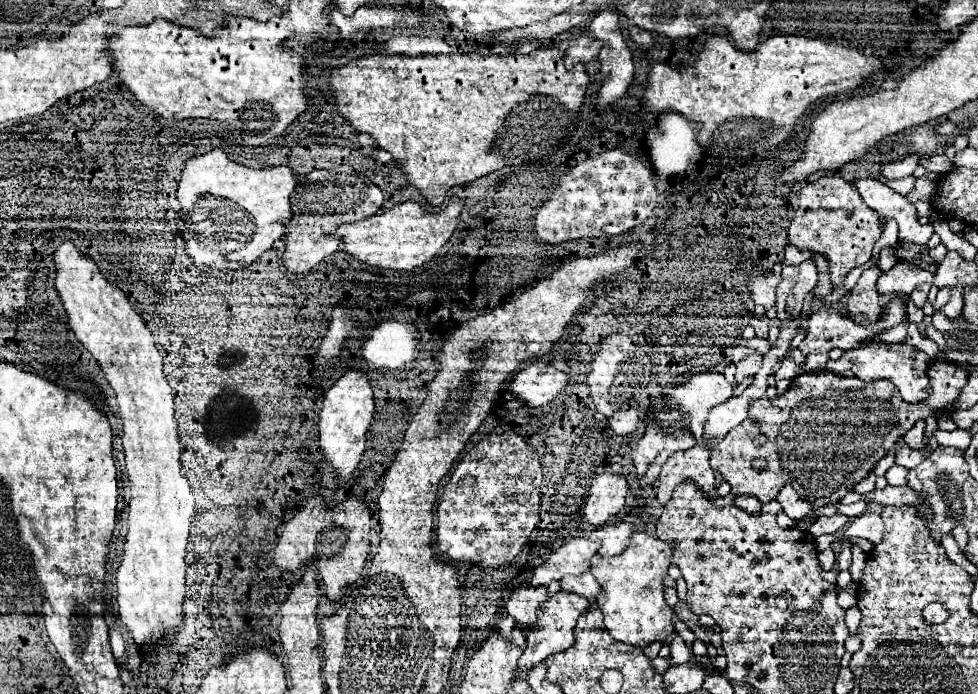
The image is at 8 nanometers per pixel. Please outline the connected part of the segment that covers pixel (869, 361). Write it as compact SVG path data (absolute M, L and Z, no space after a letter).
M876 341L862 343L856 349L848 349L848 351L842 353L840 359L828 361L828 365L826 365L828 371L834 371L838 375L844 375L846 371L852 371L858 379L862 379L866 383L876 381L876 379L888 379L898 387L900 395L908 403L918 403L927 399L932 392L928 375L926 375L928 367L930 367L930 357L924 351L920 351L916 347L910 347L906 343L888 345L888 343L876 343Z

